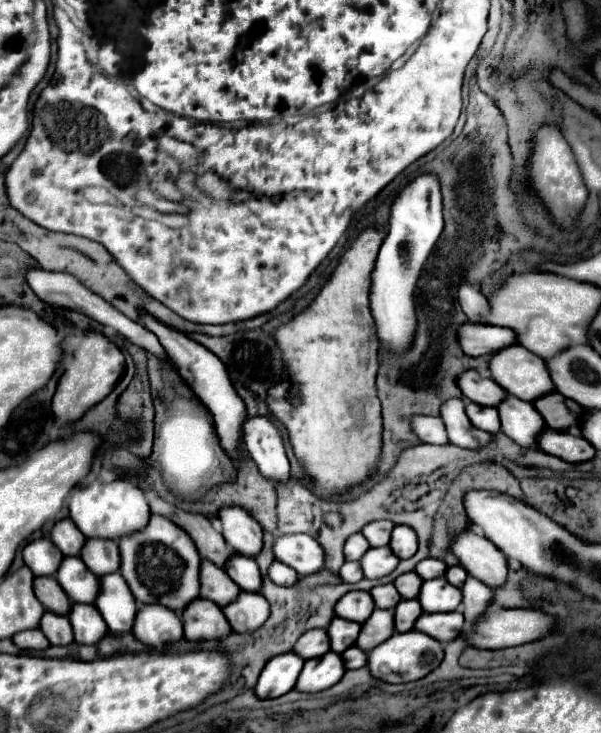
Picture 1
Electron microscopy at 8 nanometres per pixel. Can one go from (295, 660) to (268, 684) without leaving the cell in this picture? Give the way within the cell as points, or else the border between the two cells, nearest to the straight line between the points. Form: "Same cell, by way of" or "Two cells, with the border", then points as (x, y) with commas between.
Same cell, by way of (276, 666)

